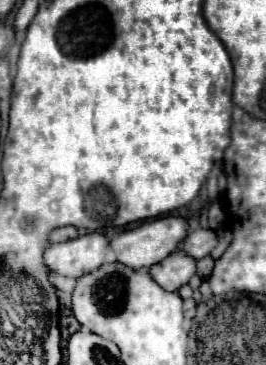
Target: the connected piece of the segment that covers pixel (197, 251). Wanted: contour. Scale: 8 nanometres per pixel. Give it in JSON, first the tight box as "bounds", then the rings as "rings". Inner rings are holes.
{"bounds":[181,229,217,261],"rings":[[[195,229],[191,231],[183,243],[181,243],[181,251],[187,253],[189,257],[195,257],[195,261],[203,259],[205,255],[209,255],[209,251],[217,245],[217,235],[213,231],[205,231],[205,229]]]}

